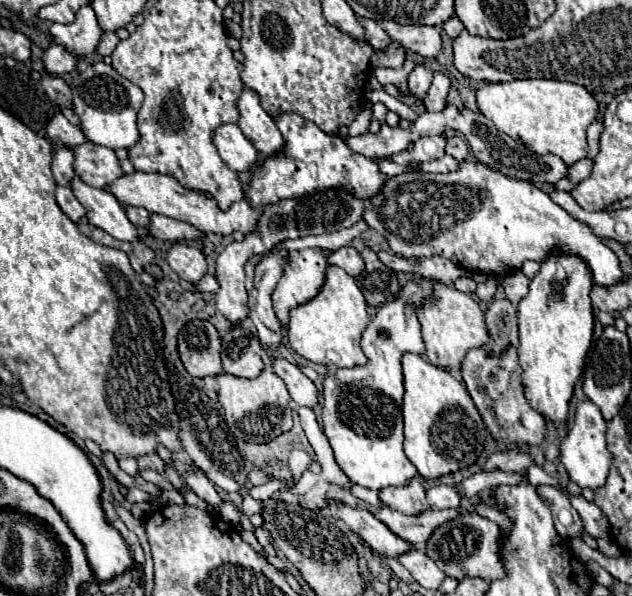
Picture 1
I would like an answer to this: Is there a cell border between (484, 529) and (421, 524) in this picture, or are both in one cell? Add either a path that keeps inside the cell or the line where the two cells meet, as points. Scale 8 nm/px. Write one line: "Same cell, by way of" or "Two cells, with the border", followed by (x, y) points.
Two cells, with the border (423, 550), (426, 541), (435, 528), (448, 522), (450, 519), (457, 518), (457, 516), (466, 511), (473, 510)

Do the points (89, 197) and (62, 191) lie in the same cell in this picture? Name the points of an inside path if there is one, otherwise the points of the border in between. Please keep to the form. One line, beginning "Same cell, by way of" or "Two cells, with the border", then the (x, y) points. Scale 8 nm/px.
Two cells, with the border (71, 187), (77, 200), (85, 208), (86, 216)

